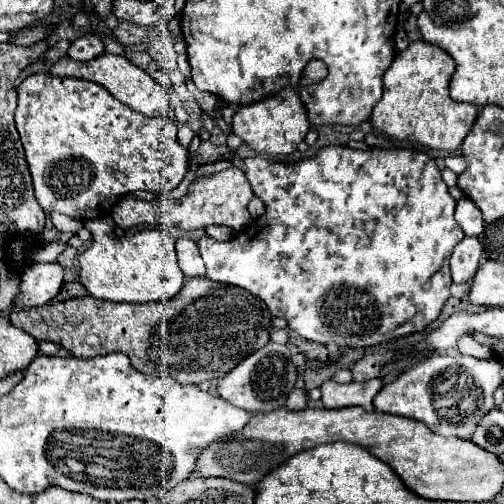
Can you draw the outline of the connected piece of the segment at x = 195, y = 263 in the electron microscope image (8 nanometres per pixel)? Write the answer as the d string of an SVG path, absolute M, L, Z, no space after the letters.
M188 237L176 239L176 255L178 255L178 265L186 277L204 275L204 263L200 259L196 241L192 241Z

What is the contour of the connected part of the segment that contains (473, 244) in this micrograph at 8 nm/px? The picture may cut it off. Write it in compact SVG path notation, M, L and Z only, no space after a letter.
M464 237L456 245L456 249L450 257L450 271L452 271L454 283L468 283L472 279L472 275L480 267L482 251L484 251L484 247L478 237Z

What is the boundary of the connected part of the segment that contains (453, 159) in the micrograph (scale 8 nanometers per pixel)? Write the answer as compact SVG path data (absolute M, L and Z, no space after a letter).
M448 155L448 157L444 159L444 163L446 163L446 167L452 169L454 173L462 173L462 171L466 169L466 161L464 161L462 155Z

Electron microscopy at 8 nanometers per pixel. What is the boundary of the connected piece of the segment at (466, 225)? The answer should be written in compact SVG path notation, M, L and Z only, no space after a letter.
M468 197L458 199L454 219L460 225L460 229L464 231L464 235L480 235L484 231L482 213L480 213L480 209Z

